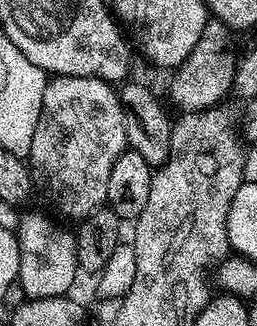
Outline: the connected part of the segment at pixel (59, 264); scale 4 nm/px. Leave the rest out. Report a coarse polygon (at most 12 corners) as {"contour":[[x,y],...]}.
{"contour":[[42,213],[16,230],[27,298],[65,297],[79,276],[75,234]]}

